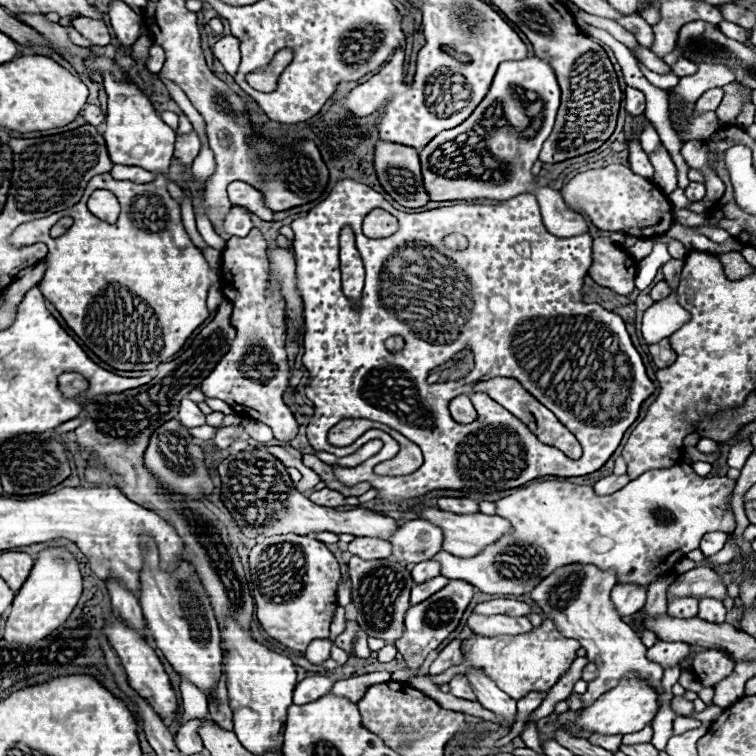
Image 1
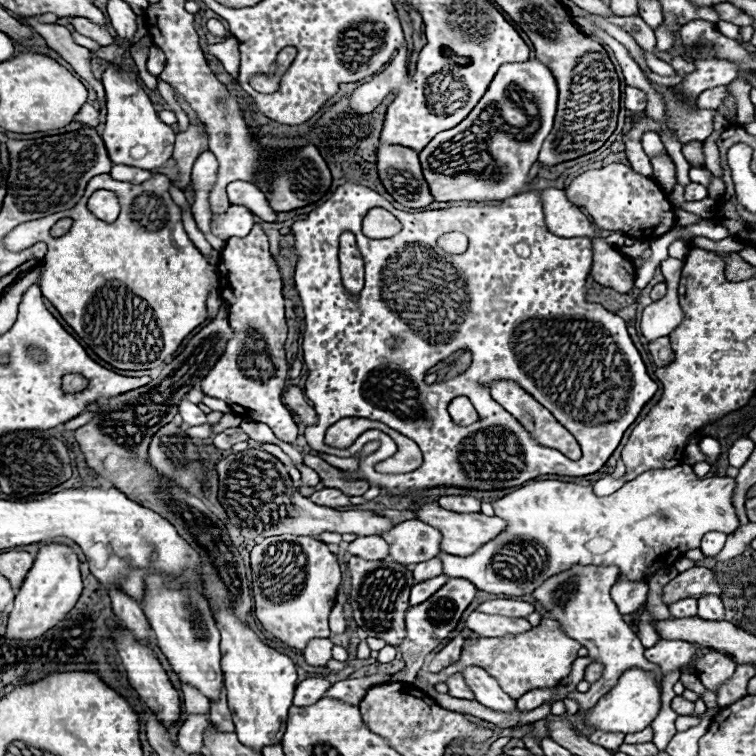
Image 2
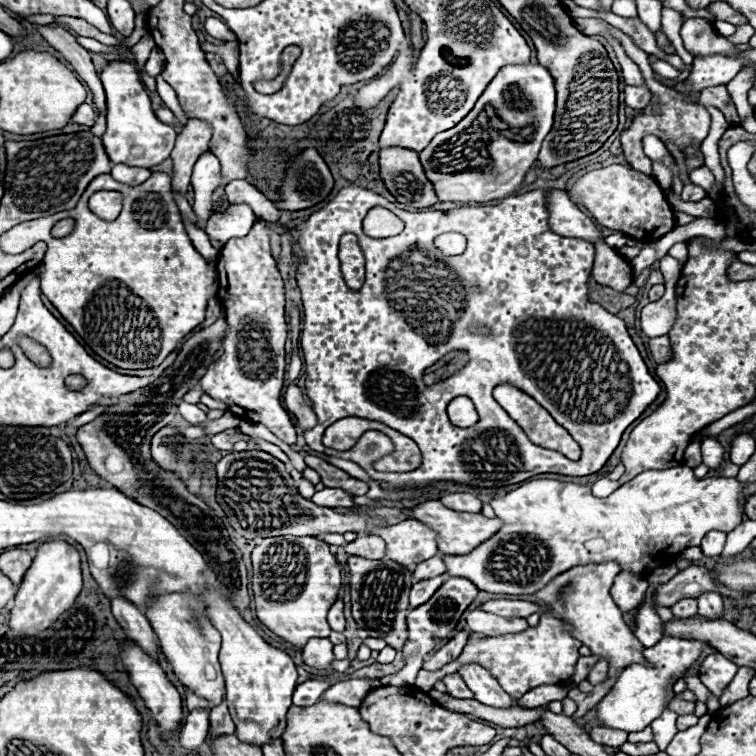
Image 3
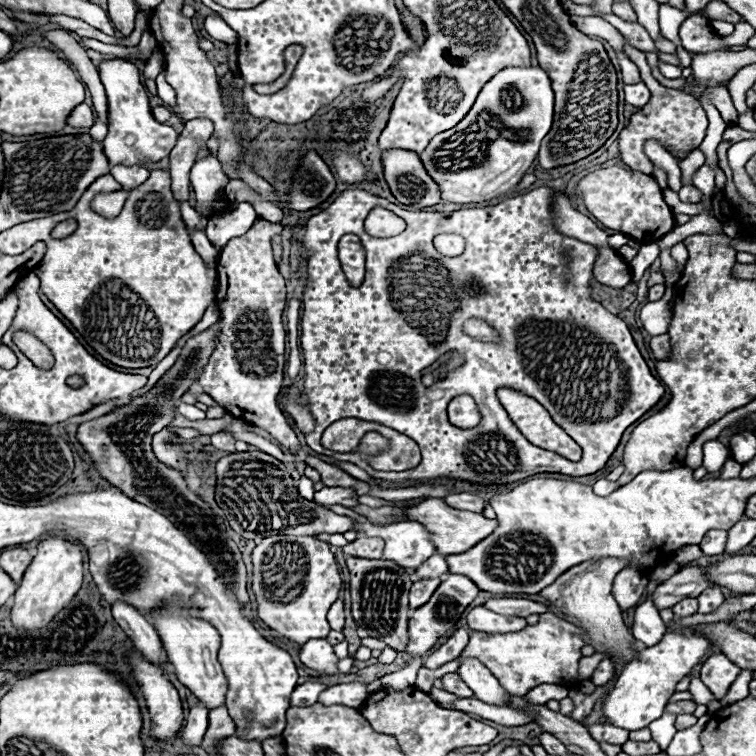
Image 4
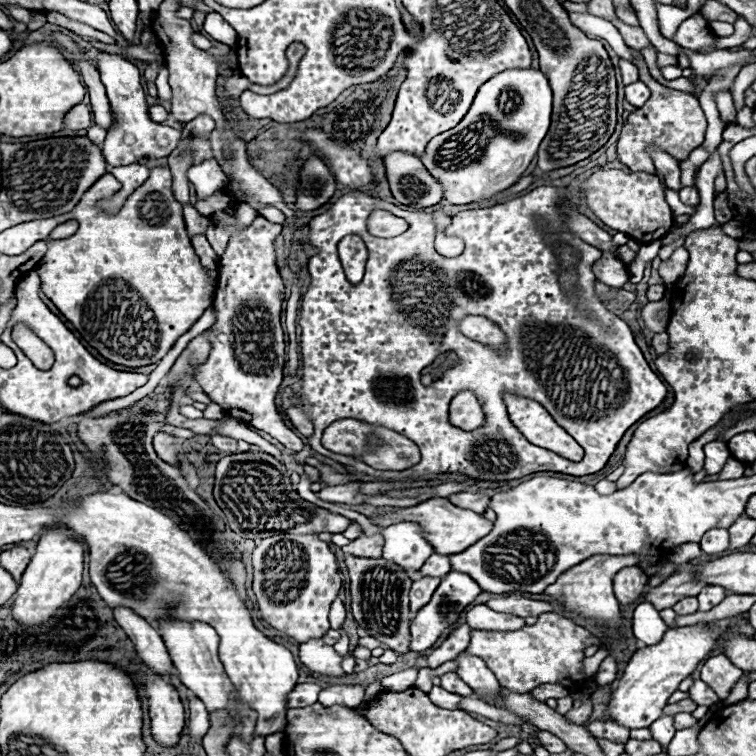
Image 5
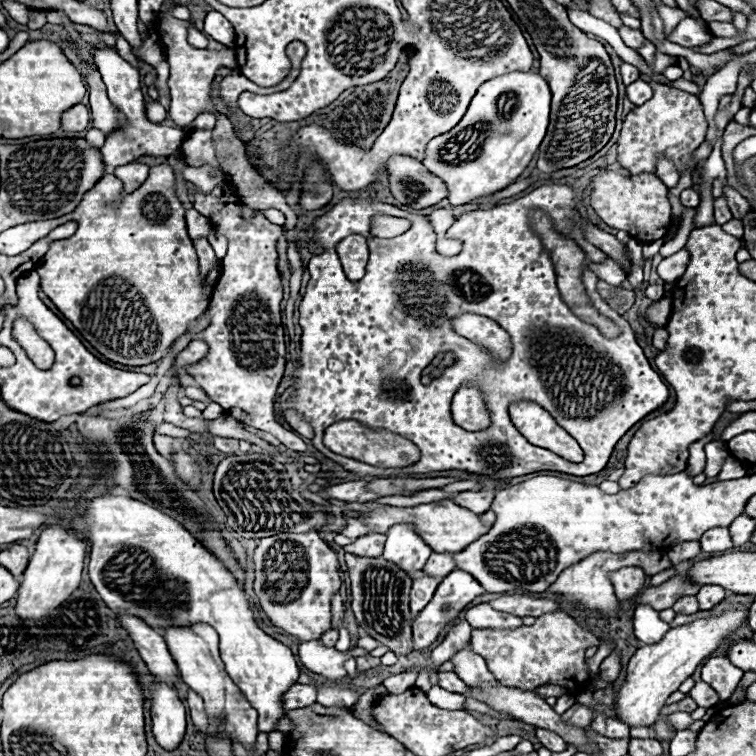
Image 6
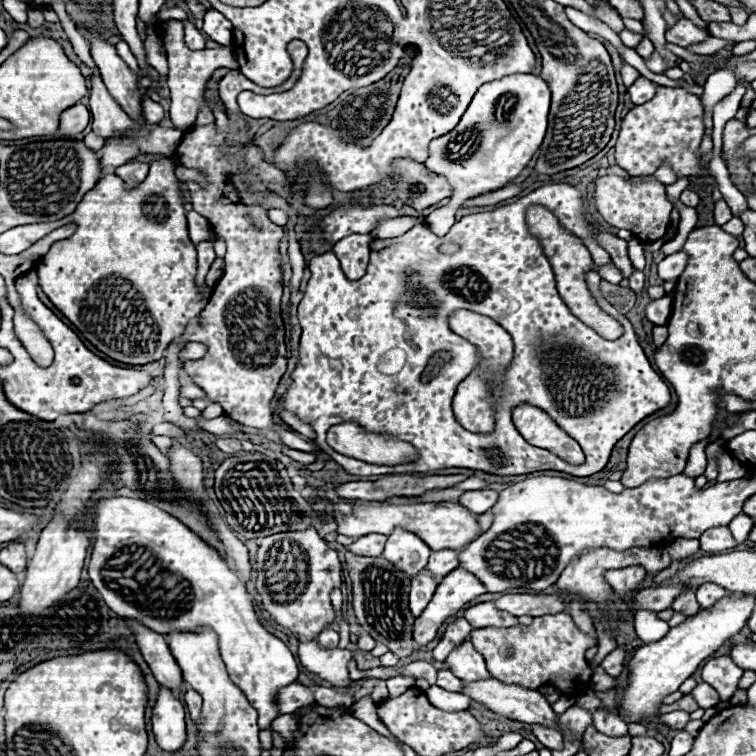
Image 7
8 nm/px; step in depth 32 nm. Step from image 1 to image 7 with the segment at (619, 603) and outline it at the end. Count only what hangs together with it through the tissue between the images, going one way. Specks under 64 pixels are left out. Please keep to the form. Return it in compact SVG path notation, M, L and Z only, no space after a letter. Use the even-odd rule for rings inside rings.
M626 566L626 568L606 572L606 580L610 582L610 586L614 588L614 592L620 598L626 598L626 596L632 596L634 592L638 592L644 582L644 576L646 576L646 572L642 566Z

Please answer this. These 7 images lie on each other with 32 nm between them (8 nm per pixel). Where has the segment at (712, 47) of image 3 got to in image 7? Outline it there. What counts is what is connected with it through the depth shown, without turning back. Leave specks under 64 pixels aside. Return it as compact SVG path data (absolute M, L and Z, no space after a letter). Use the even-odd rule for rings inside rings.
M682 18L678 20L668 32L666 32L666 40L678 46L692 46L692 44L700 44L704 40L708 40L710 34L702 28L698 28L692 20Z

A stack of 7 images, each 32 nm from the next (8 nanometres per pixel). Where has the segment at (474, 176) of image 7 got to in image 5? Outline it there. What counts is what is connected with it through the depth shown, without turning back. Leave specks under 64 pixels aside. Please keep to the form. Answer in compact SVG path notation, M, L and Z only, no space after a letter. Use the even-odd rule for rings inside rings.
M512 68L496 74L490 78L480 92L474 98L474 104L470 106L468 114L462 118L458 126L454 126L450 132L442 132L442 136L434 136L430 144L426 146L426 152L422 154L422 162L428 168L428 172L438 178L438 182L444 188L444 200L450 204L468 204L468 202L480 202L486 198L492 198L510 186L514 186L524 170L534 160L538 146L542 138L546 136L550 128L550 116L552 116L552 90L548 84L548 78L538 68ZM446 150L454 158L444 158L448 164L438 164L438 152Z

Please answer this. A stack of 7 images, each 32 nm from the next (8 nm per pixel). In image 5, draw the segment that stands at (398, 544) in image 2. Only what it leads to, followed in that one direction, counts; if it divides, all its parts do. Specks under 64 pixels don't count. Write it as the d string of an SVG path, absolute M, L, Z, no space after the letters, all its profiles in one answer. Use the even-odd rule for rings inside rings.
M317 498L316 505L356 520L358 524L362 524L364 534L384 536L386 544L384 544L382 558L392 560L394 564L402 566L404 570L416 572L428 560L428 556L434 552L432 544L426 540L422 528L416 522L400 522L400 524L392 524L388 528L378 528L378 526L370 524L370 520L366 516L341 505L322 502L319 498Z

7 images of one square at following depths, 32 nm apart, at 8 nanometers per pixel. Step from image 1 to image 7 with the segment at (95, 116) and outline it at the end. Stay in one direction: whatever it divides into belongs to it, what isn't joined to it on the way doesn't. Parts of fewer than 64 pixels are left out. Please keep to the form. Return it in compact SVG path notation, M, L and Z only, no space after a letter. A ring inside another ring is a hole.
M76 104L62 112L60 116L60 132L62 134L76 134L82 132L90 122L90 110L84 104Z

